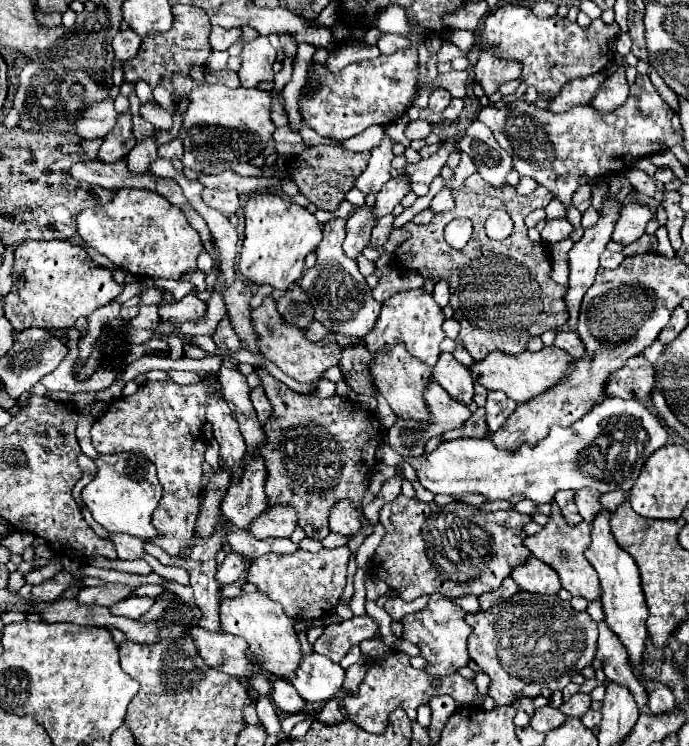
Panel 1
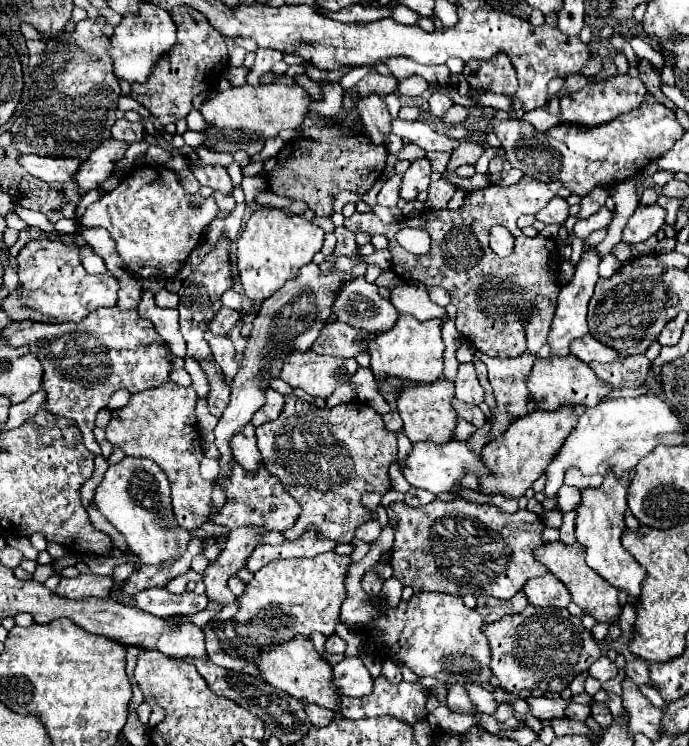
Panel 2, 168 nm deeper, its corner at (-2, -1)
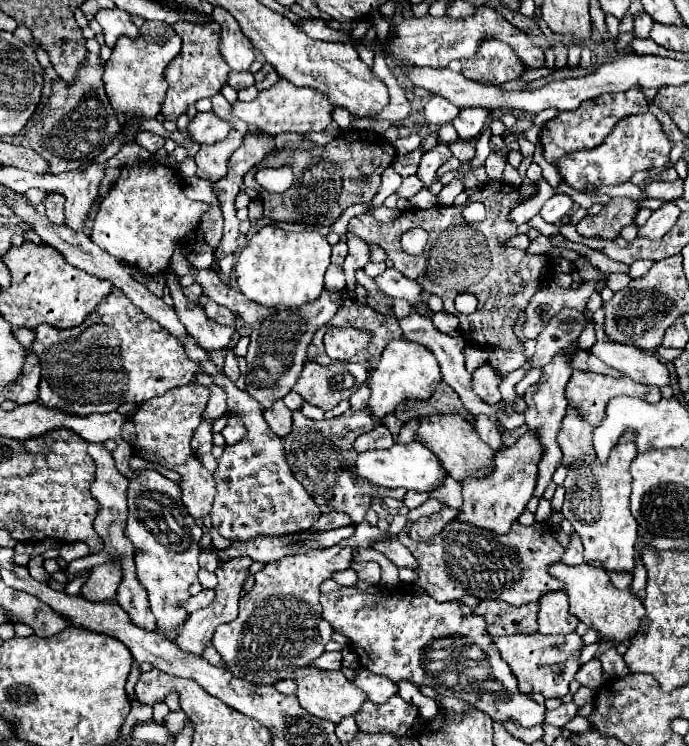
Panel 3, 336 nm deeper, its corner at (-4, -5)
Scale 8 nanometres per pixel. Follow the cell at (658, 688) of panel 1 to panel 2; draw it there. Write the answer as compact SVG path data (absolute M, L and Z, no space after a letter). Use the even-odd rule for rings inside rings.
M630 661L630 663L626 663L624 671L626 671L626 675L630 679L636 681L636 685L650 685L652 687L650 677L648 677L648 665L646 665L646 661Z

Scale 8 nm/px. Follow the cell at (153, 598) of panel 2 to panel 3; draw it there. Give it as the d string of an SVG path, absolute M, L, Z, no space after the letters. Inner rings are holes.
M202 589L198 595L194 595L186 601L184 609L188 609L188 613L192 613L192 611L198 611L202 607L208 607L212 601L214 601L214 589Z

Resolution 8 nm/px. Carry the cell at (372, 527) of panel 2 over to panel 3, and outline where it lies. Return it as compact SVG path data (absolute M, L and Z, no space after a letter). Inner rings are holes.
M388 539L388 541L378 541L374 545L376 551L384 553L396 567L406 567L406 569L416 569L418 561L414 559L414 555L398 541L398 539Z

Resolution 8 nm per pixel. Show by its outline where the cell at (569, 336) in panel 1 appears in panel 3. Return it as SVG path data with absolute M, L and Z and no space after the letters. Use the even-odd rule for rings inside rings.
M602 341L592 347L592 353L608 363L608 367L632 377L634 381L658 387L670 385L670 373L666 365L650 351L642 351L632 345Z

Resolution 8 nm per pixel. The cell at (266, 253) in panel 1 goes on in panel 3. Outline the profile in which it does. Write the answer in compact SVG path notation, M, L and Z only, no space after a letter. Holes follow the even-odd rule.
M262 227L238 257L236 283L254 303L274 309L300 307L320 297L328 265L330 245L320 233L286 233L282 229Z

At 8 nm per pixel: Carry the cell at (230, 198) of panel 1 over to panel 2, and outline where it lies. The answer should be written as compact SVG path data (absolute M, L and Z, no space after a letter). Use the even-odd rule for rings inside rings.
M200 165L194 171L194 177L200 181L200 185L208 185L214 191L220 191L224 195L230 195L232 189L234 189L232 187L232 179L230 179L230 175L226 173L224 167L206 167L206 165Z

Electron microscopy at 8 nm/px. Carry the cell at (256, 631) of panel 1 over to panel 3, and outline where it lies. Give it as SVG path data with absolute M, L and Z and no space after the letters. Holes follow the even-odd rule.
M304 667L296 671L296 683L298 683L298 701L300 705L312 713L314 717L332 721L332 723L340 723L344 717L356 715L360 711L360 707L364 705L364 701L368 701L368 695L364 691L360 691L354 683L350 683L342 673L324 673L312 667Z

